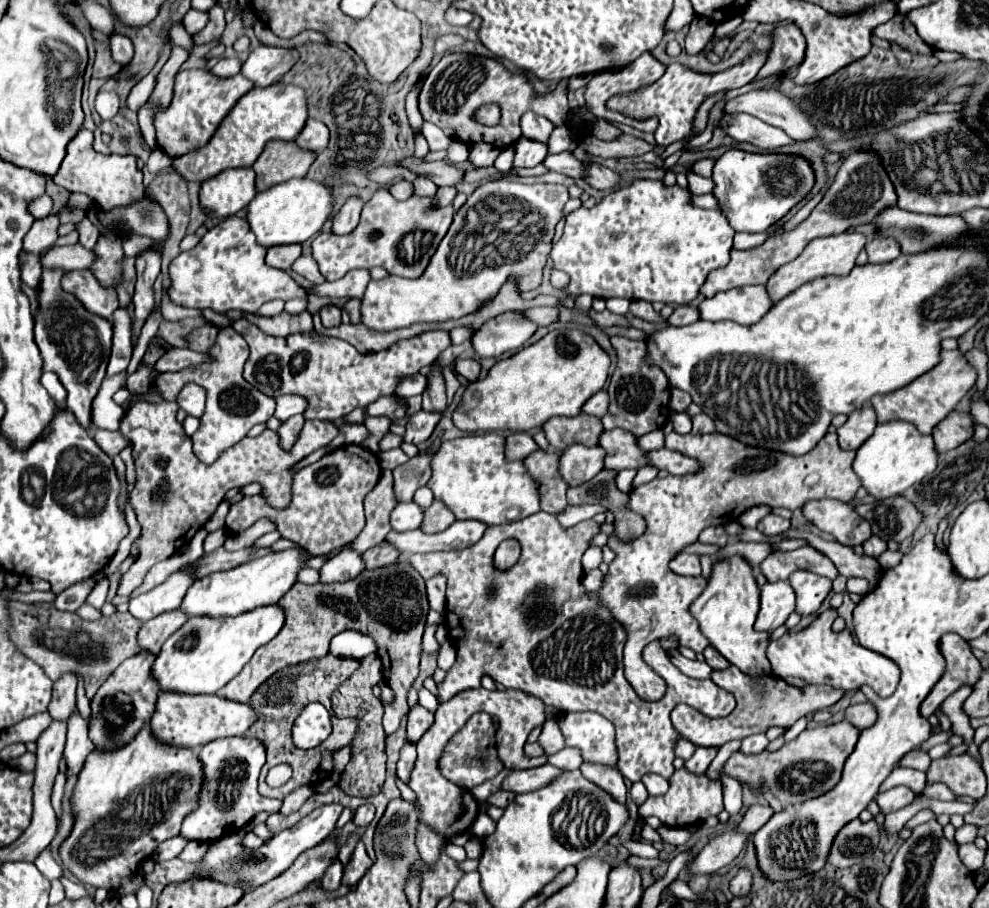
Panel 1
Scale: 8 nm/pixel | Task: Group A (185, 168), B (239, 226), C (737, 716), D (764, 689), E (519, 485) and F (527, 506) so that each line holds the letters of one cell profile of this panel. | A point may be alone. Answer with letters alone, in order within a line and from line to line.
A
B
C D
E F

